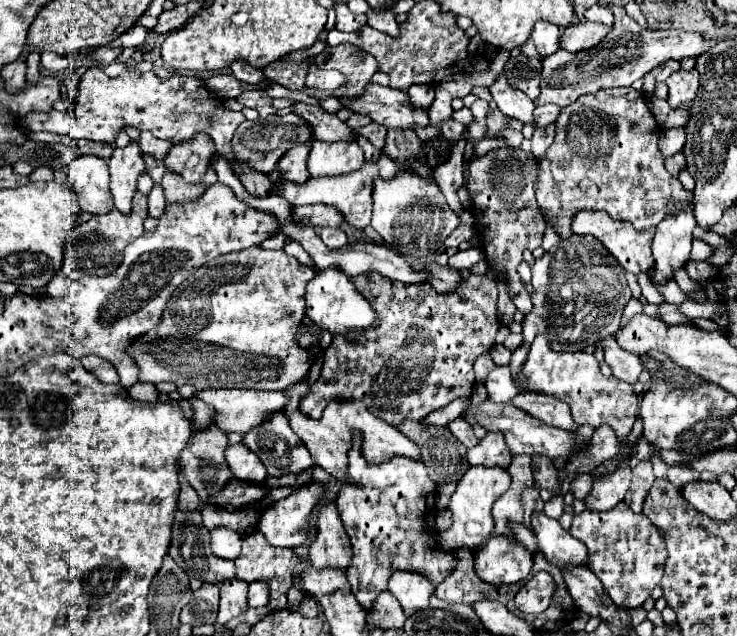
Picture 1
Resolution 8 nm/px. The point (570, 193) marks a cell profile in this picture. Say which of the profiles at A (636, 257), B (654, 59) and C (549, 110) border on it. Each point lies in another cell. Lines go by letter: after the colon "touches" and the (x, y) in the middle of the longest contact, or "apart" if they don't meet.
A: touches (611, 216)
B: touches (596, 91)
C: touches (559, 114)

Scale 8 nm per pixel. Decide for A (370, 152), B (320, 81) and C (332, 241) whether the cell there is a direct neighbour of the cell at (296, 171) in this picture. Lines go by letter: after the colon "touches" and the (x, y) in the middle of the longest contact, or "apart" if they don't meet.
A: apart
B: apart
C: apart

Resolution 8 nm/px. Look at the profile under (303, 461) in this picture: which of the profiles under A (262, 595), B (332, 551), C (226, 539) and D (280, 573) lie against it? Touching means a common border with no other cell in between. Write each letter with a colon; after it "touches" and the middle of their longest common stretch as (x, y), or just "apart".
A: apart
B: apart
C: apart
D: apart

